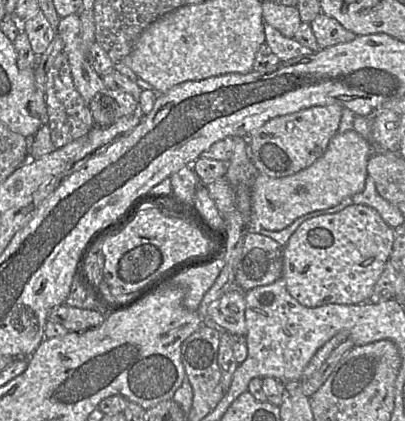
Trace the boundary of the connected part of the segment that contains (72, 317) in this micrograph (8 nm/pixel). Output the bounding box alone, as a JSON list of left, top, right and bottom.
[48,303,107,332]

